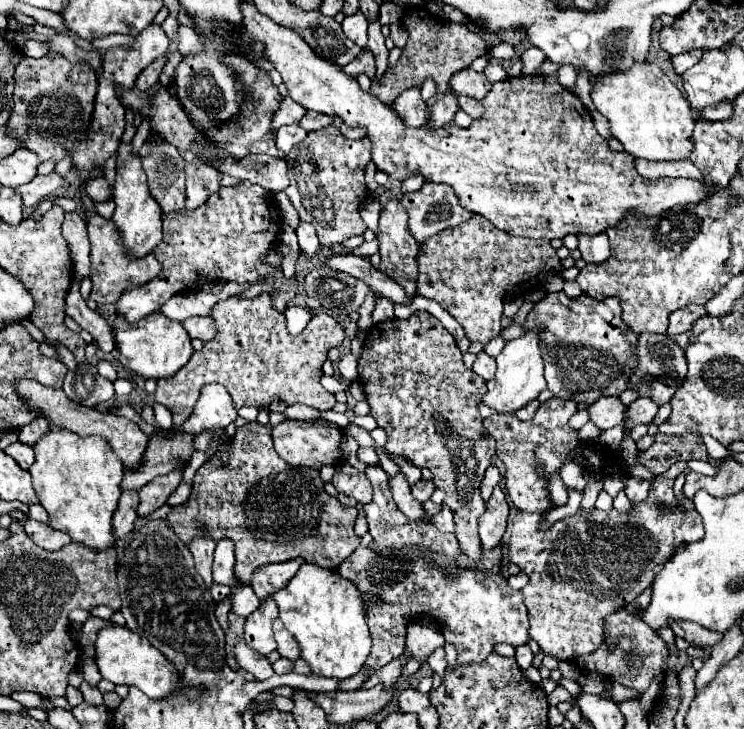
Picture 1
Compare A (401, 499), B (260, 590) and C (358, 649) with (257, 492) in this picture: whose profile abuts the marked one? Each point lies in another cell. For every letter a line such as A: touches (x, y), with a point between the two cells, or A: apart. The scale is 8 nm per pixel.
A: apart
B: touches (275, 562)
C: touches (320, 565)

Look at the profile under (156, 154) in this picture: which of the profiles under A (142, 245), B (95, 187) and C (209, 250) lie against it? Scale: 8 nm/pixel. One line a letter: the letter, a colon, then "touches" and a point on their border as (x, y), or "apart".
A: touches (149, 187)
B: apart
C: touches (175, 210)

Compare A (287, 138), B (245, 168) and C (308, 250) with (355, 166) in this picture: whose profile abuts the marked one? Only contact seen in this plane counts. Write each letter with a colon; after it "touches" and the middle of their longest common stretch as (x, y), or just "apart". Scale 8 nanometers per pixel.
A: touches (297, 143)
B: touches (287, 174)
C: touches (314, 229)

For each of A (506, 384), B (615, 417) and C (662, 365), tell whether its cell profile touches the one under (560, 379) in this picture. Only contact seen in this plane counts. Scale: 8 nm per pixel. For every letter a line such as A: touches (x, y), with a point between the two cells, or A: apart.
A: touches (539, 348)
B: touches (602, 397)
C: touches (636, 344)

